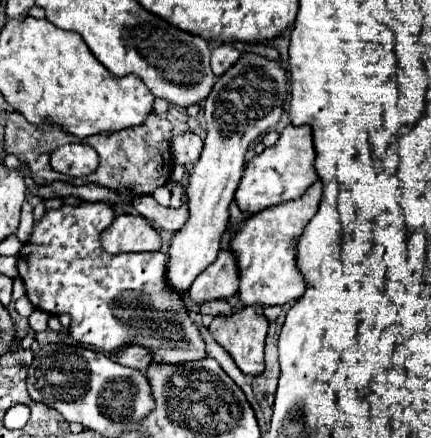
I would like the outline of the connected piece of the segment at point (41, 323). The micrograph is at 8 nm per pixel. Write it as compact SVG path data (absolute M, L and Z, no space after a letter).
M36 308L28 318L30 327L35 332L44 331L47 328L48 313Z

